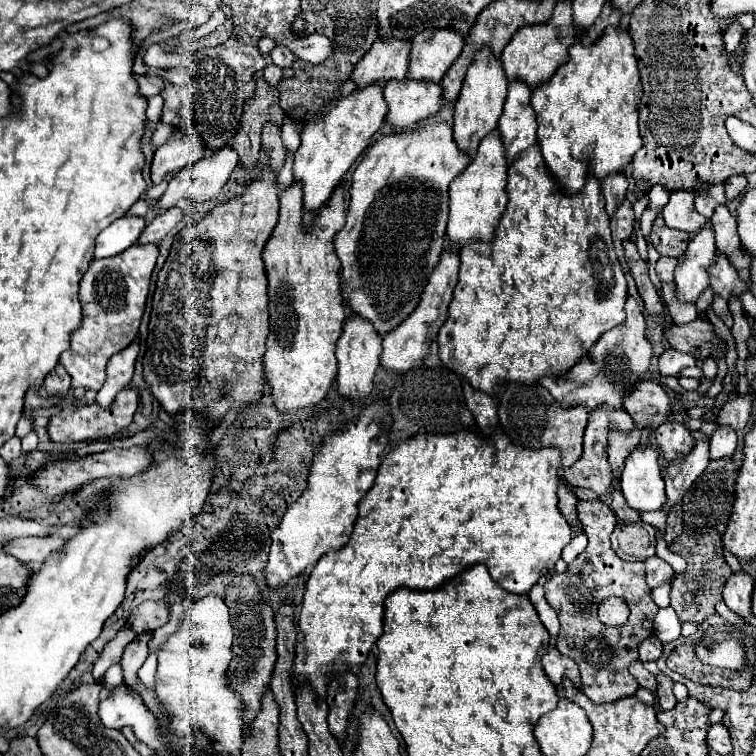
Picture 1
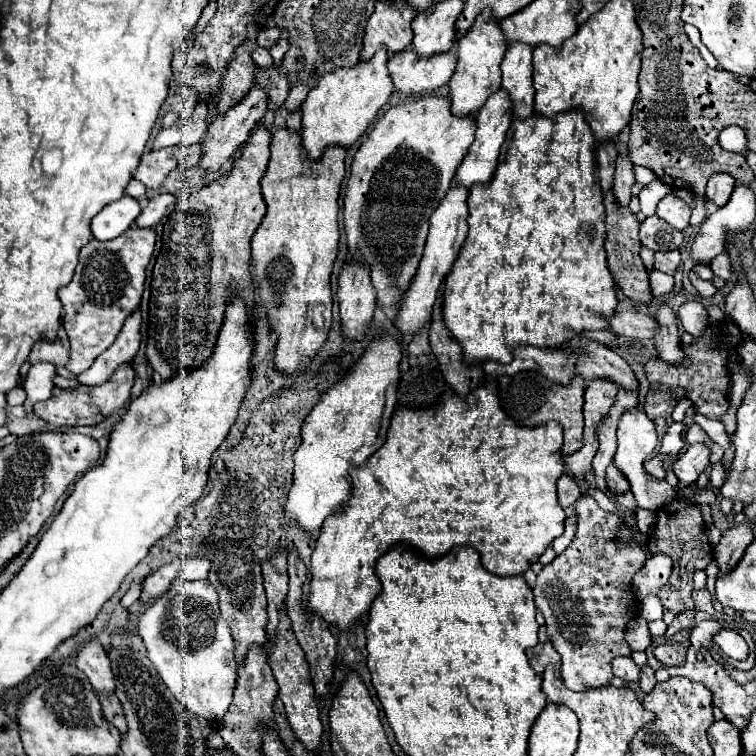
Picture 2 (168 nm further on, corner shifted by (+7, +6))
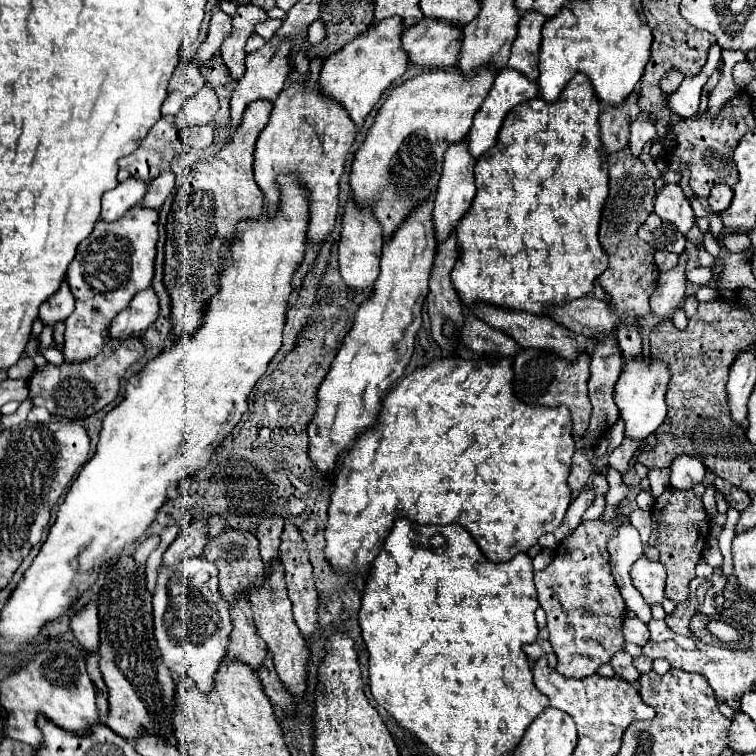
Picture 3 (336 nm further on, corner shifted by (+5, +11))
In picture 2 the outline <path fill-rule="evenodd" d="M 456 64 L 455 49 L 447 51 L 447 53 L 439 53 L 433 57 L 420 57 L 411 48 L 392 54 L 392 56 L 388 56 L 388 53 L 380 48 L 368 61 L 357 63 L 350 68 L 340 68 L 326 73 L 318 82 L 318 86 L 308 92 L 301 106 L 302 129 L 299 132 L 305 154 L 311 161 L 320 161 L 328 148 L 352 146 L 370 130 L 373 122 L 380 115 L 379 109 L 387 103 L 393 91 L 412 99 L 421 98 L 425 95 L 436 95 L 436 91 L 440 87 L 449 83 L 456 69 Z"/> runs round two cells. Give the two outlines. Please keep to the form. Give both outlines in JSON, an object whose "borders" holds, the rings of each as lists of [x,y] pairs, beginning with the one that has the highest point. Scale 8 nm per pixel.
{"borders":[[[[376,51],[370,60],[350,68],[340,68],[322,76],[318,86],[304,99],[301,106],[301,144],[311,161],[320,161],[328,148],[348,148],[364,137],[378,118],[379,109],[394,91],[387,69],[388,53]]],[[[410,48],[389,56],[387,69],[392,78],[394,91],[408,98],[416,99],[425,95],[436,95],[440,87],[449,83],[457,64],[455,49],[433,57],[420,57]]]]}

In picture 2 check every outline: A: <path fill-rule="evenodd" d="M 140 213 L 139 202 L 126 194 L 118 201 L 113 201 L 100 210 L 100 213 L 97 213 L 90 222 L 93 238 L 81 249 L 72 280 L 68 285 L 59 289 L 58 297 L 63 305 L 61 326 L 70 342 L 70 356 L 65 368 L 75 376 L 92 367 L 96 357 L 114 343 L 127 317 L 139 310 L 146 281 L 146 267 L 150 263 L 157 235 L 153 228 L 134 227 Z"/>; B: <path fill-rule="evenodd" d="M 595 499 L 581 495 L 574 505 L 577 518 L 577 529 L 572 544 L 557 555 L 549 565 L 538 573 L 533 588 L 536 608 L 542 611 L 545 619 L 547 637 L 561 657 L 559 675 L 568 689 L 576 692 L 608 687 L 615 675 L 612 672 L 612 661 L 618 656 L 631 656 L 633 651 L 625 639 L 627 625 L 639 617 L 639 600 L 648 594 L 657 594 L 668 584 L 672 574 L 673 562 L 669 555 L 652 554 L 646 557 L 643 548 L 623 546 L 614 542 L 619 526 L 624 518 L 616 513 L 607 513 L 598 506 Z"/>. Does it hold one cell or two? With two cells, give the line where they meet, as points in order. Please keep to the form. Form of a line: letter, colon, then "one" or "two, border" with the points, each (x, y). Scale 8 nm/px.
A: two, border (133, 226), (131, 225), (109, 240), (93, 238)
B: two, border (647, 557), (631, 579), (631, 588), (639, 599)

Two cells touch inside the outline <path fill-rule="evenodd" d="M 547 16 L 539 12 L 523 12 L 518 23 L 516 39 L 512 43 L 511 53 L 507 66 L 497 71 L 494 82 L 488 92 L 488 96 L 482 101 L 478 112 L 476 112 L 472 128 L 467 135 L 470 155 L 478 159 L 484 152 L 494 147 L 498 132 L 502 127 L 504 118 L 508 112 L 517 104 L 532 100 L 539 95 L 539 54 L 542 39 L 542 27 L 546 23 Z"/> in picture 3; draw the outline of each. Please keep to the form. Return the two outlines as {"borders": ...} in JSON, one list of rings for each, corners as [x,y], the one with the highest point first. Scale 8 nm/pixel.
{"borders":[[[[523,12],[518,23],[516,39],[512,43],[507,65],[521,72],[526,79],[537,81],[542,27],[547,16],[539,12]]],[[[508,65],[497,71],[488,96],[482,101],[478,112],[476,112],[472,128],[470,128],[470,133],[467,135],[470,155],[478,159],[480,155],[494,147],[497,142],[498,132],[508,112],[517,104],[532,100],[538,95],[539,84],[537,81],[526,79],[521,72],[514,71]]]]}

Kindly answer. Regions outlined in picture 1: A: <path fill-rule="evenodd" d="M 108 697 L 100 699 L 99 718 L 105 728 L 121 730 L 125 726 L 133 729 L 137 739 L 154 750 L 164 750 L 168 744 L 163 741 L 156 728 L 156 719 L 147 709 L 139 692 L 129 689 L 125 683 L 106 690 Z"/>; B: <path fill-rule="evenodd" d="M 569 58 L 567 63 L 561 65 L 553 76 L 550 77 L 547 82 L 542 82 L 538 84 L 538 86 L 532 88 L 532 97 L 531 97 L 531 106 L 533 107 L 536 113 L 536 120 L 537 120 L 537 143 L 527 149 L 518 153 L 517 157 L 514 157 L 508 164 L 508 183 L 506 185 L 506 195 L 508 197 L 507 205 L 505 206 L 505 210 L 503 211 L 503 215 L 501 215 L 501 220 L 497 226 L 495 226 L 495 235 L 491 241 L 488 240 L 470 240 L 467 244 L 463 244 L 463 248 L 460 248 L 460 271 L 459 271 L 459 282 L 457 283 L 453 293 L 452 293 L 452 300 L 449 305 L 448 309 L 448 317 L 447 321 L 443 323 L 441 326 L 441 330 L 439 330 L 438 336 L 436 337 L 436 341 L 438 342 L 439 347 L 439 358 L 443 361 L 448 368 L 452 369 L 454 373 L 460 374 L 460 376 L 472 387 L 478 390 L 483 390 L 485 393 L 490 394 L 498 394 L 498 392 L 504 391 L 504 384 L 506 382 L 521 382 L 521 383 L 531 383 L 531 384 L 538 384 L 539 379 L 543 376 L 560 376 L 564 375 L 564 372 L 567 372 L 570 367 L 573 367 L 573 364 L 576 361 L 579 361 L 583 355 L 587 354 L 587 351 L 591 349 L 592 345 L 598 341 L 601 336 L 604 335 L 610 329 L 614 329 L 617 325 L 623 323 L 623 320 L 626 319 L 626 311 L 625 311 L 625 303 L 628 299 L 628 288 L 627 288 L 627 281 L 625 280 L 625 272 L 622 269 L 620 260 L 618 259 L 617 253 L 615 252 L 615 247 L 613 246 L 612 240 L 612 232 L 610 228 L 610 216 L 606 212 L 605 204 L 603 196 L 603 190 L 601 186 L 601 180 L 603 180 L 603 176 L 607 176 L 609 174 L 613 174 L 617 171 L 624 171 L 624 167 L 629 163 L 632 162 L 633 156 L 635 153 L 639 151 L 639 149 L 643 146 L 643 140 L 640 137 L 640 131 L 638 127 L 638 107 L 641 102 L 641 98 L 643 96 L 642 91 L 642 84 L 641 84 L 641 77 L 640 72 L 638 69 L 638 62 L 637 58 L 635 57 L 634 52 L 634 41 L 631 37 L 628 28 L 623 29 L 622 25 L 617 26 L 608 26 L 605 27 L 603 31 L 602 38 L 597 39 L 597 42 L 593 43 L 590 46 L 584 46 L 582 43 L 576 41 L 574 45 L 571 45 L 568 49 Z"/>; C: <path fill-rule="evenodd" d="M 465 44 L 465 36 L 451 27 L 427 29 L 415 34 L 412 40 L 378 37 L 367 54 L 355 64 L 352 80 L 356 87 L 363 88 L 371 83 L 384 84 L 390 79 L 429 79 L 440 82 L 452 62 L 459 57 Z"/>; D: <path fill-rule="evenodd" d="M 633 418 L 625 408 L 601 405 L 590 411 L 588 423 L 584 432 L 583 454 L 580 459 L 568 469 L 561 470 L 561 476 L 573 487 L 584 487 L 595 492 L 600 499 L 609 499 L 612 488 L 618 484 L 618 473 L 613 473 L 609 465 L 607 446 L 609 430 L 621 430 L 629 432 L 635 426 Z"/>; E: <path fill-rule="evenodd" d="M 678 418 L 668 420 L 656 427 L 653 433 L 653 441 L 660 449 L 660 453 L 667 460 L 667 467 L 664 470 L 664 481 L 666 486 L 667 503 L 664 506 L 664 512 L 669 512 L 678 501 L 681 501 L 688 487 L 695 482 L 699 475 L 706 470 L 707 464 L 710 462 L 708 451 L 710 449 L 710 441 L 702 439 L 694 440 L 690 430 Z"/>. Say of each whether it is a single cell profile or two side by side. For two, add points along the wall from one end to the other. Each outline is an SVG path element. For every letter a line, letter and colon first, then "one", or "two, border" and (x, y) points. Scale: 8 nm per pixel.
A: one
B: two, border (537, 142), (547, 170), (567, 193), (575, 193), (579, 190), (590, 172), (600, 180)
C: two, border (412, 40), (409, 58), (406, 76)
D: one
E: two, border (694, 440), (692, 446), (685, 454), (668, 463)

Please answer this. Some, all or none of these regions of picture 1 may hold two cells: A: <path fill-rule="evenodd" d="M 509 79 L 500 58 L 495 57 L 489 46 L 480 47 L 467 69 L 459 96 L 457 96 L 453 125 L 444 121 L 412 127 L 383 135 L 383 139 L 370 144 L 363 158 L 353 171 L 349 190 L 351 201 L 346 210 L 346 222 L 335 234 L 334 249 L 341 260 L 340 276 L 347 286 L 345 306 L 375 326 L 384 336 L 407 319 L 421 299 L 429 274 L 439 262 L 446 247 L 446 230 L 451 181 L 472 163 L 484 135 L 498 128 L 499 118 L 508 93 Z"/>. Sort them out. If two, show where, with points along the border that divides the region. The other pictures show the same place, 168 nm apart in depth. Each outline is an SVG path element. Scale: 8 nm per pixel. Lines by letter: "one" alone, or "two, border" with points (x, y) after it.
A: two, border (452, 125), (454, 141), (462, 150), (472, 155)

